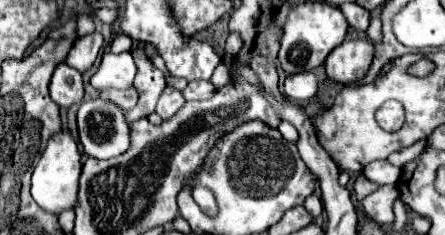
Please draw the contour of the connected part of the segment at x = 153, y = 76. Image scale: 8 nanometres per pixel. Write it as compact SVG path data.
M139 46L131 54L133 54L135 64L137 64L137 76L135 76L133 86L139 92L139 102L137 102L137 106L133 110L125 112L127 122L135 122L135 120L145 118L151 112L155 112L157 100L159 100L159 96L161 96L161 92L165 88L165 84L163 85L163 72L153 66L153 62L145 54L145 50Z

